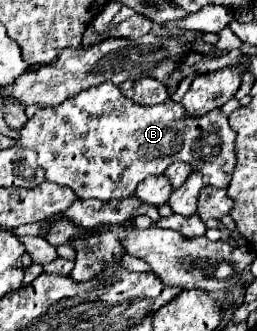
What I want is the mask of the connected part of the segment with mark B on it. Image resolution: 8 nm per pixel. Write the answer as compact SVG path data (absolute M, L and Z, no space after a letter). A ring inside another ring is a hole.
M105 82L97 88L89 88L75 98L65 100L57 106L39 108L33 118L19 130L17 144L37 152L37 162L45 170L45 180L69 186L79 198L113 200L133 196L133 188L147 176L159 176L165 168L181 160L203 174L205 184L213 188L225 188L231 180L235 168L235 132L227 124L227 116L219 108L207 112L207 116L187 116L183 106L177 102L167 102L159 106L141 106L127 100L119 86Z

